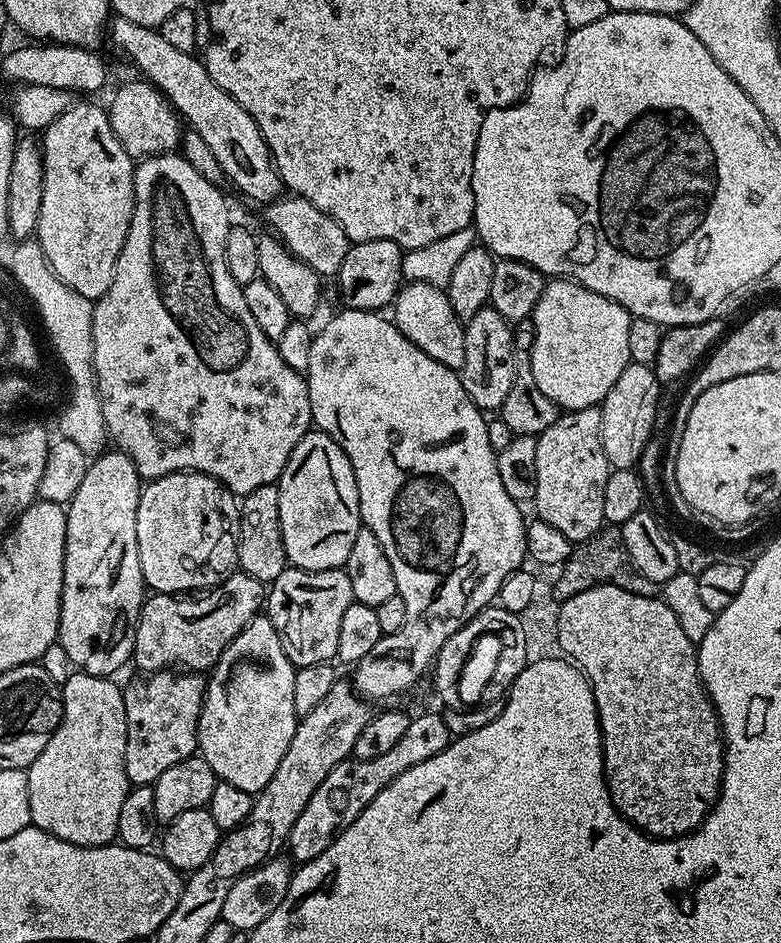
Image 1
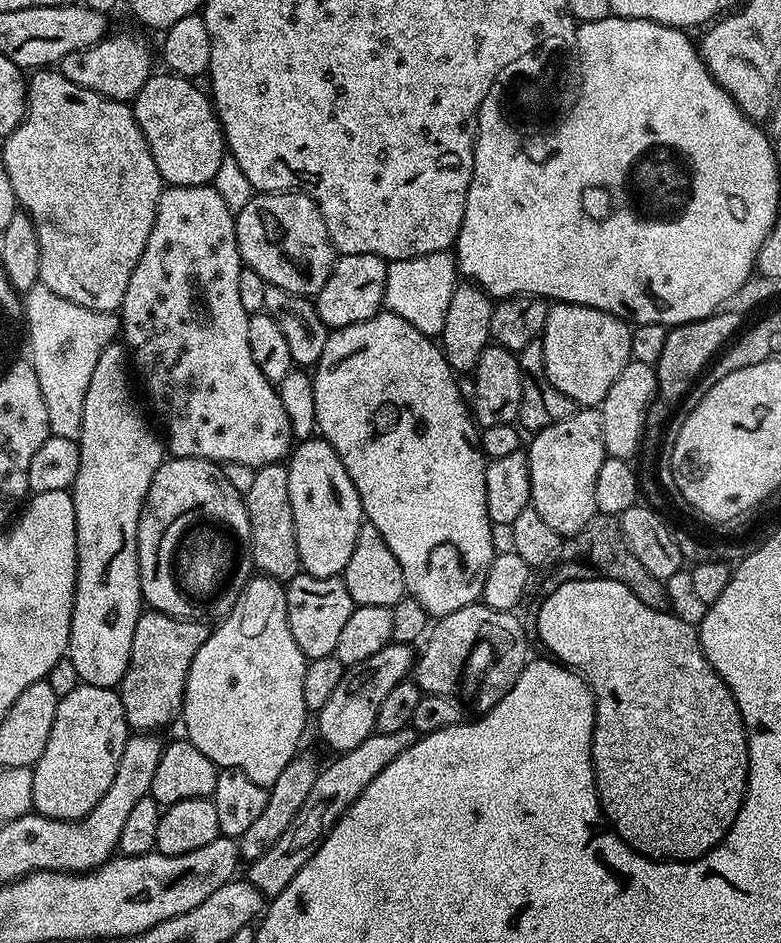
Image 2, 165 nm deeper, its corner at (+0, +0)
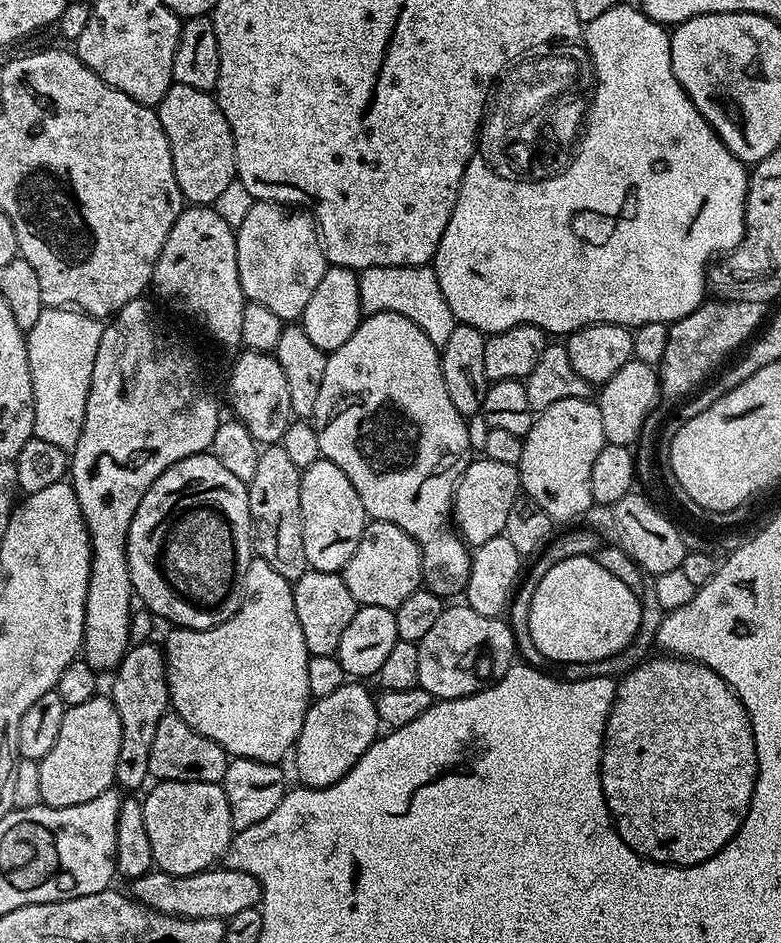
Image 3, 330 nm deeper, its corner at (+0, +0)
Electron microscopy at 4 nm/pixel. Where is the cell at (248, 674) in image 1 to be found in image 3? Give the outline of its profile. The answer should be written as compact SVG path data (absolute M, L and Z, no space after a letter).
M253 555L250 566L246 570L244 579L244 601L240 603L239 610L226 622L214 626L210 630L194 630L193 628L171 629L172 633L162 643L164 654L164 670L168 674L168 698L170 708L177 716L181 716L198 734L218 742L228 752L229 757L250 758L267 764L280 764L283 756L293 751L296 746L298 734L302 734L302 722L308 713L310 703L310 685L306 679L306 666L308 665L308 651L306 650L306 638L302 638L302 626L298 622L298 610L294 610L294 594L292 584L282 574L277 574L270 566L270 562L263 560L261 556Z

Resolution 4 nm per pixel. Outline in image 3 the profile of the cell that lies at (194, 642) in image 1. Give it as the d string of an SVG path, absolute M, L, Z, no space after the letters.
M133 643L116 665L114 675L110 699L118 710L118 722L122 722L122 746L118 750L115 783L121 789L143 789L150 780L150 746L158 731L158 722L162 722L170 708L163 651L157 645L155 648L152 644Z

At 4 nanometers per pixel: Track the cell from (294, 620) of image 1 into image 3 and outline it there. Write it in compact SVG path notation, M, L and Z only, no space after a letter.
M306 571L292 584L292 593L294 610L298 610L298 622L302 626L302 638L306 638L309 656L335 656L338 641L358 607L354 594L346 590L343 575L338 572Z

